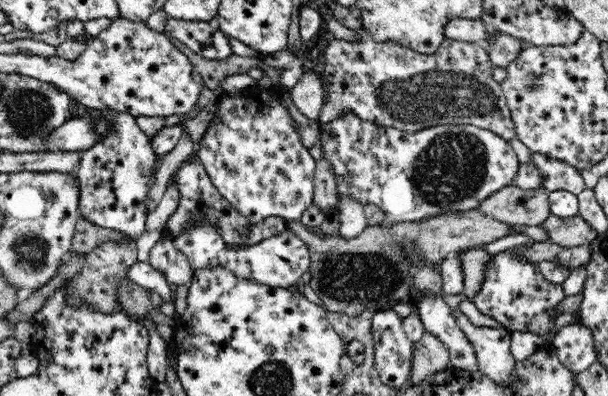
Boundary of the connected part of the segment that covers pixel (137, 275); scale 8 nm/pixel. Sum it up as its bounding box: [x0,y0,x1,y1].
[128,261,174,304]

